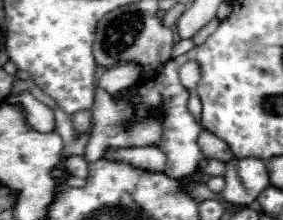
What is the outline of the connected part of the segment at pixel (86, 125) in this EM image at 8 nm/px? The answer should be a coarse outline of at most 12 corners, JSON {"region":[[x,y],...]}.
{"region":[[88,110],[72,116],[76,136],[90,132],[92,116]]}

